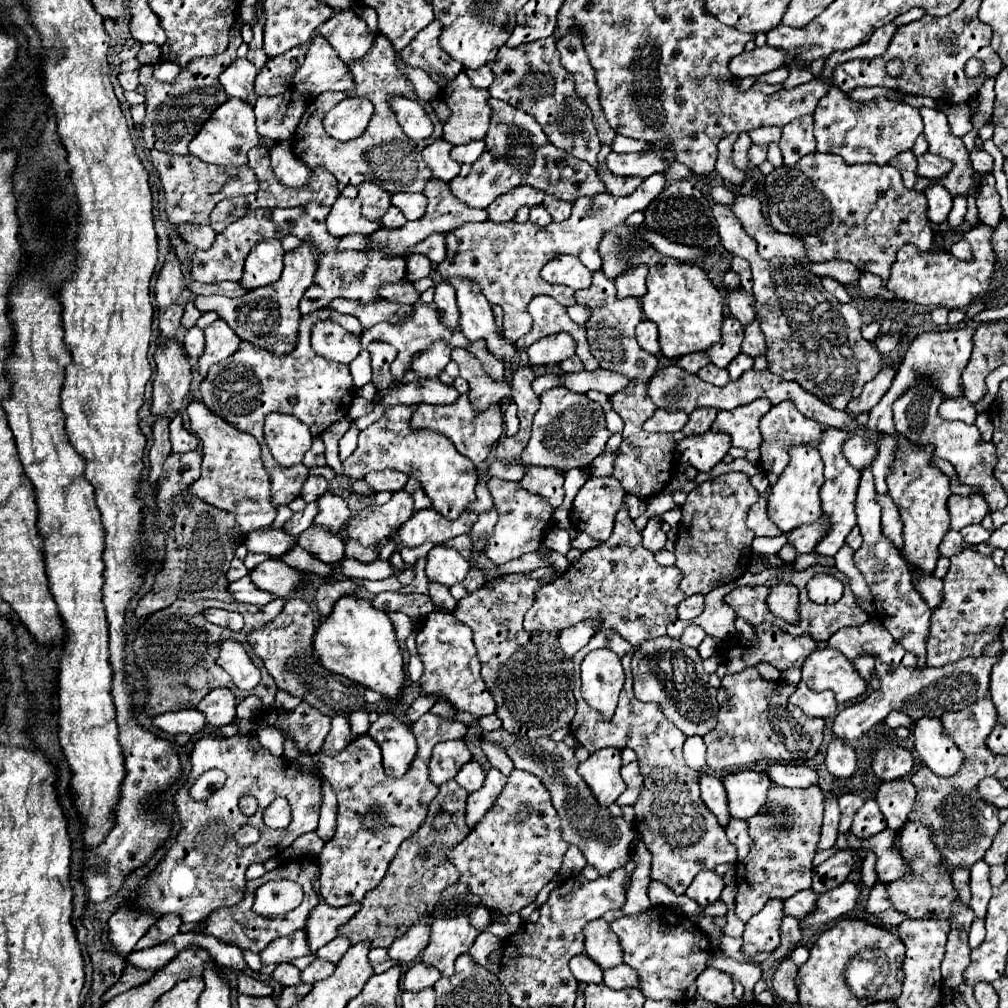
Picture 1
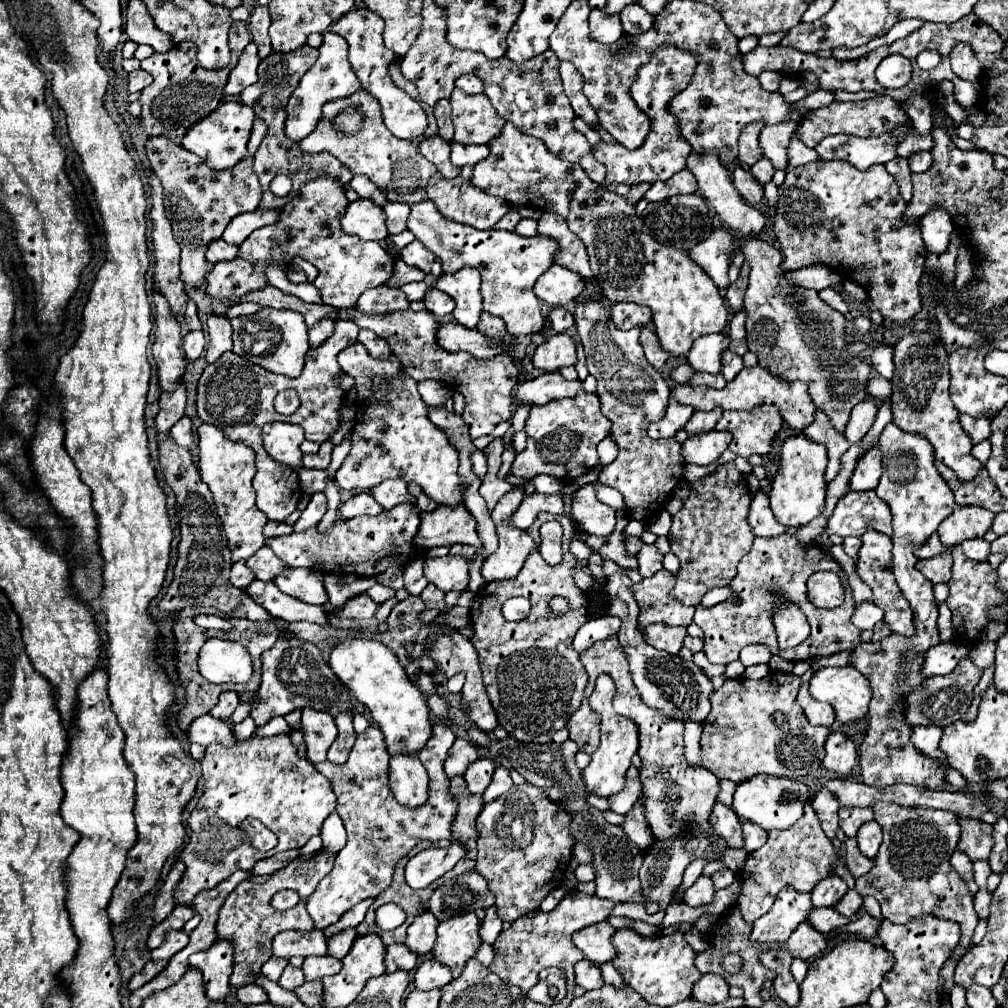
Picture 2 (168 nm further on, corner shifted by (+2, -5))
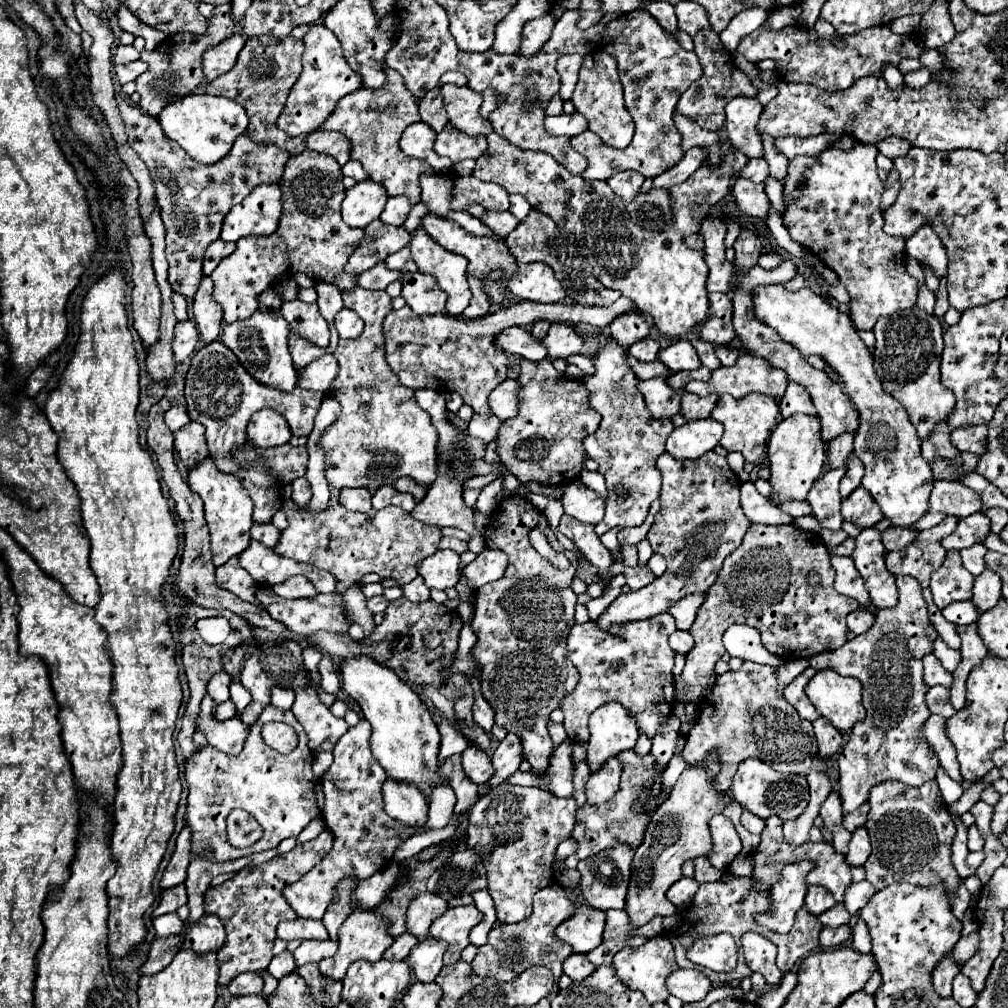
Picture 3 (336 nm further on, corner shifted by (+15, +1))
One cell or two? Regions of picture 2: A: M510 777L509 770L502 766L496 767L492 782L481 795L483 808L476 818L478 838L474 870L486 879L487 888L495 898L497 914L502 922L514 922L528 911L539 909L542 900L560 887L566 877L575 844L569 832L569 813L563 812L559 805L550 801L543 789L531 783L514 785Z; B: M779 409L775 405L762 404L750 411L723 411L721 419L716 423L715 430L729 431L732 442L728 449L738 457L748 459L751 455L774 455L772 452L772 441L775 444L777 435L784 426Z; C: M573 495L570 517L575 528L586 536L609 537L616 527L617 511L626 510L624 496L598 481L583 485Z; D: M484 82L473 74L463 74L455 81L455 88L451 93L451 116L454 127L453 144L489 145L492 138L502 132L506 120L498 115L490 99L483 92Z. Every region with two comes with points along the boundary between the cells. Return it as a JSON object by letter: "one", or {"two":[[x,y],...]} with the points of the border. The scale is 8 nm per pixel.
{"A":{"two":[[513,784],[494,800],[483,804]]},"B":"one","C":{"two":[[600,483],[597,486],[596,495],[616,511]]},"D":{"two":[[455,88],[461,88],[470,94],[482,92]]}}

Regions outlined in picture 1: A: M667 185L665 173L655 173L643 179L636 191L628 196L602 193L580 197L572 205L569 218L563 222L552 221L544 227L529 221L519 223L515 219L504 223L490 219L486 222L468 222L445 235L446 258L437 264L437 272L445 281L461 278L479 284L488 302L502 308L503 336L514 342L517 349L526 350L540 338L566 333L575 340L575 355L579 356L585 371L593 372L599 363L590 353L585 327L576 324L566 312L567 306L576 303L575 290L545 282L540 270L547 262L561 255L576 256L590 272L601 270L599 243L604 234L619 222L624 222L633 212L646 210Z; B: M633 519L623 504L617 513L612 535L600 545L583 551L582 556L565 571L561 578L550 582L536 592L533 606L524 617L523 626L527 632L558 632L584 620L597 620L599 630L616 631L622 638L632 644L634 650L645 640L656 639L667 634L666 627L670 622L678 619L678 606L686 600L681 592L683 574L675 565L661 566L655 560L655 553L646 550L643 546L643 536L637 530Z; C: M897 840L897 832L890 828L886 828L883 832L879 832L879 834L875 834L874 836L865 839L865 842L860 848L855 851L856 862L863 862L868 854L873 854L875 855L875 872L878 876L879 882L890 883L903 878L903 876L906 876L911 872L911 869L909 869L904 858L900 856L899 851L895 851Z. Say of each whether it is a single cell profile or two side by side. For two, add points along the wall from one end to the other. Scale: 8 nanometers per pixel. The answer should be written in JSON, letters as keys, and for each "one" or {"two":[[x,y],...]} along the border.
{"A":{"two":[[565,307],[549,295],[537,295],[527,305],[532,326],[515,343]]},"B":"one","C":"one"}

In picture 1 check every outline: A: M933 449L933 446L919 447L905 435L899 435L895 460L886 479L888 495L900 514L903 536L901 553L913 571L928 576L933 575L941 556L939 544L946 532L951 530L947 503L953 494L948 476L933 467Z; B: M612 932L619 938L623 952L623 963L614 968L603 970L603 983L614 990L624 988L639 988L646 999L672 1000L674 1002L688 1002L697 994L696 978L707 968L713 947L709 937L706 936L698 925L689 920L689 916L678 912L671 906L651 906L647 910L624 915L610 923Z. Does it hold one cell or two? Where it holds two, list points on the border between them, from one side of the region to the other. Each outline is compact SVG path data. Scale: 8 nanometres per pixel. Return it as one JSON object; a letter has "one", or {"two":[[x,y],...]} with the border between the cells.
{"A":"one","B":{"two":[[622,963],[626,963],[635,970],[639,979],[639,987]]}}

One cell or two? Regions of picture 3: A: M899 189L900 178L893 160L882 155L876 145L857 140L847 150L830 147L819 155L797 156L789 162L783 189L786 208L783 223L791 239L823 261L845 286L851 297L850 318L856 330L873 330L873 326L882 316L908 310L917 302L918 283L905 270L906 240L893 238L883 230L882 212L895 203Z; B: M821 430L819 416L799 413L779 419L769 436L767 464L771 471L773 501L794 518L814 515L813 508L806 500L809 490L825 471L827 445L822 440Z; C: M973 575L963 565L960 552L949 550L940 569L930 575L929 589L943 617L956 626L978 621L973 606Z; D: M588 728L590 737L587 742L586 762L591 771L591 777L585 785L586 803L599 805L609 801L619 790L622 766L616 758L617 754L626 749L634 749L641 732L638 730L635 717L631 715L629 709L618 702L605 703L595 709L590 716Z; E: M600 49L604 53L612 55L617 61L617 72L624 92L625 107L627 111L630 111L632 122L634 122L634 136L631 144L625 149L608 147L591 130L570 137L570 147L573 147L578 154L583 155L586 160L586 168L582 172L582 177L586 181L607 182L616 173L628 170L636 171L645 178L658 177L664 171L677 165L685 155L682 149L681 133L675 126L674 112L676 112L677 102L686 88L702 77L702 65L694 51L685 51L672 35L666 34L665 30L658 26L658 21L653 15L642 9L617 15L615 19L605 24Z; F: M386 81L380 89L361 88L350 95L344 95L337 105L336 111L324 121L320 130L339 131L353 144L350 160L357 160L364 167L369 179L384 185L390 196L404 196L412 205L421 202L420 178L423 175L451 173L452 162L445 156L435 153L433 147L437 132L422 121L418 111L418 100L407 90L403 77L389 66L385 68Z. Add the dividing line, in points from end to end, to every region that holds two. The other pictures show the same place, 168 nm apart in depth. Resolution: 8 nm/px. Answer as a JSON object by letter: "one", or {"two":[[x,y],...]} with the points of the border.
{"A":{"two":[[879,152],[875,158],[875,165],[883,186],[879,202],[882,211]]},"B":{"two":[[805,500],[783,500],[778,503]]},"C":{"two":[[969,600],[951,602],[941,610]]},"D":{"two":[[615,758],[613,756],[607,758],[591,772]]},"E":"one","F":{"two":[[421,121],[416,120],[402,133],[399,149],[410,157],[424,160],[436,172]]}}

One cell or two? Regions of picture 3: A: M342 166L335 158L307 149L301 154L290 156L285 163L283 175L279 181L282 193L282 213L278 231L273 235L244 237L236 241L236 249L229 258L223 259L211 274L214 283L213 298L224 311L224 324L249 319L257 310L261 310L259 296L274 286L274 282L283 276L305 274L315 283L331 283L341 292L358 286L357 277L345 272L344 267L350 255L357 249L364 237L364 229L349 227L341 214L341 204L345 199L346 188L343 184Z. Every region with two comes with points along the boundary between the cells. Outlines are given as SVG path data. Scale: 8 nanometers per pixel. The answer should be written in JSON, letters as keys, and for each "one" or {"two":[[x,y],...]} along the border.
{"A":"one"}

